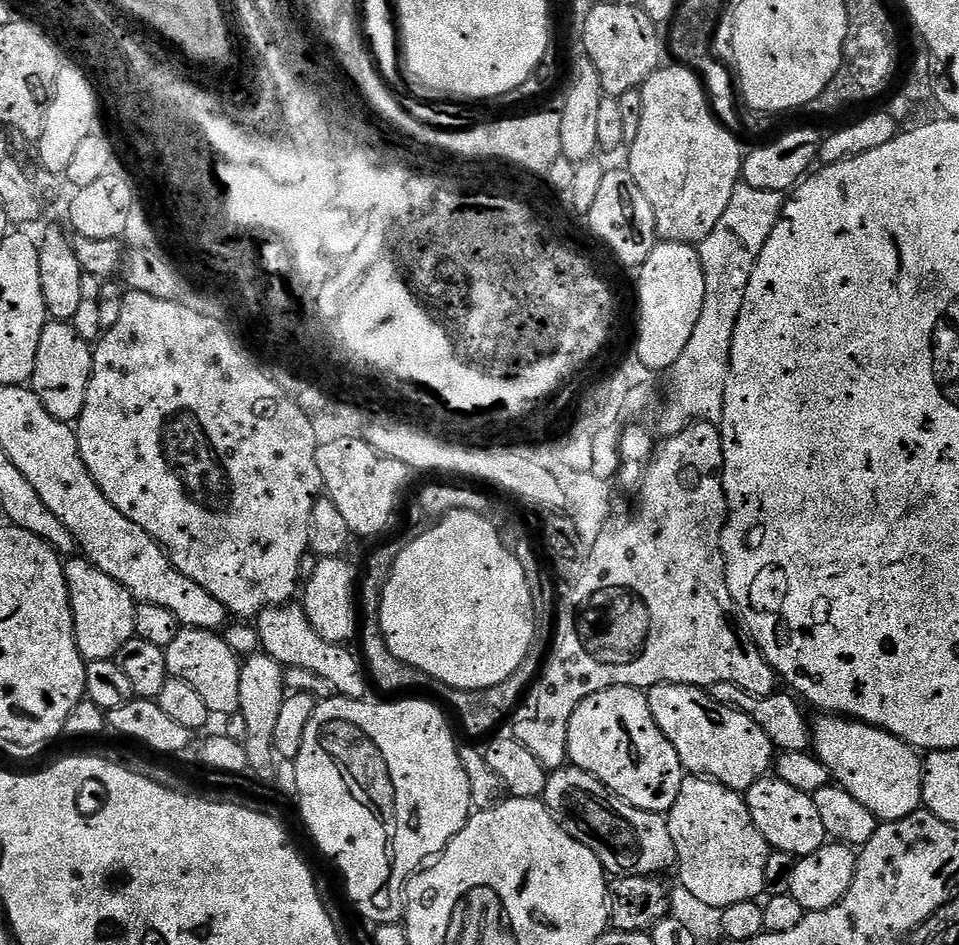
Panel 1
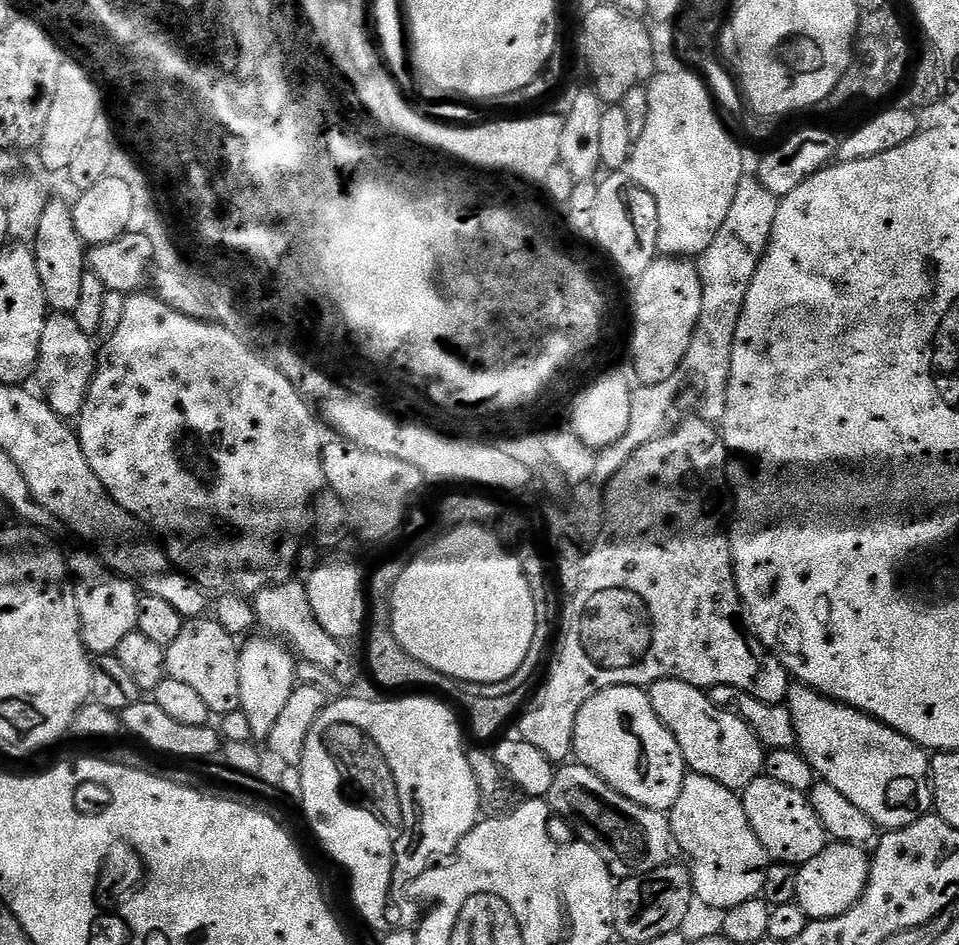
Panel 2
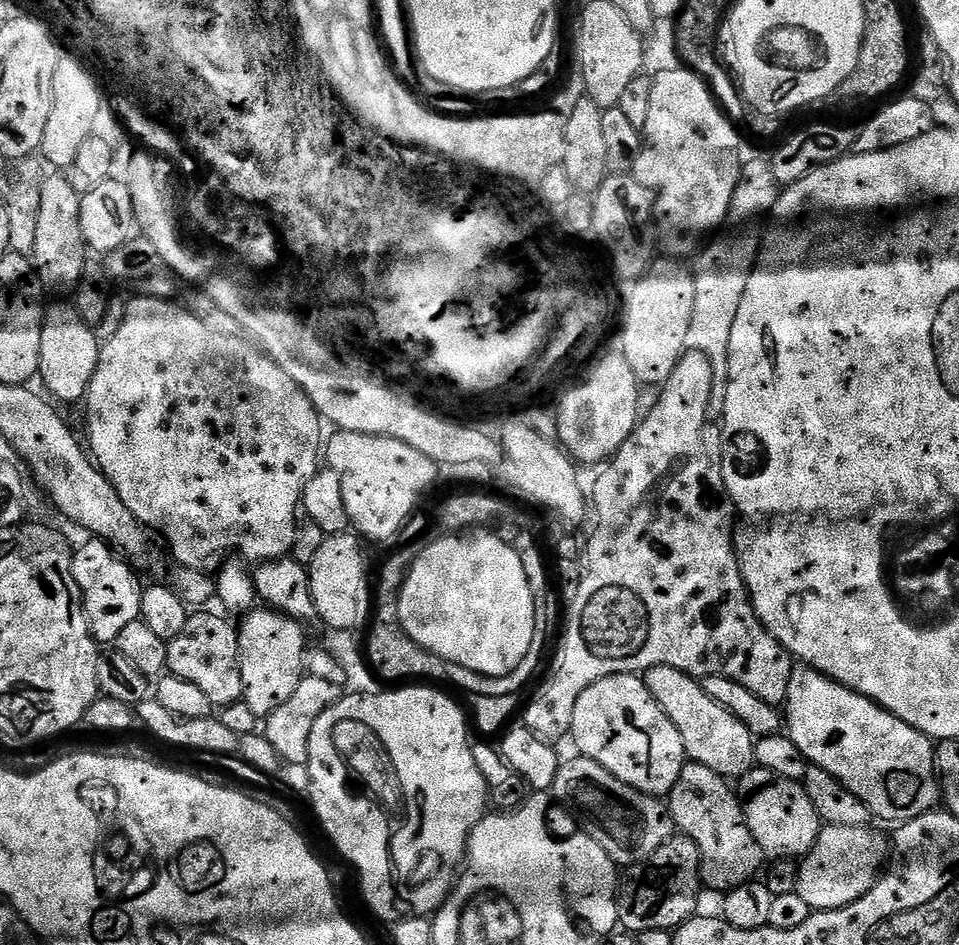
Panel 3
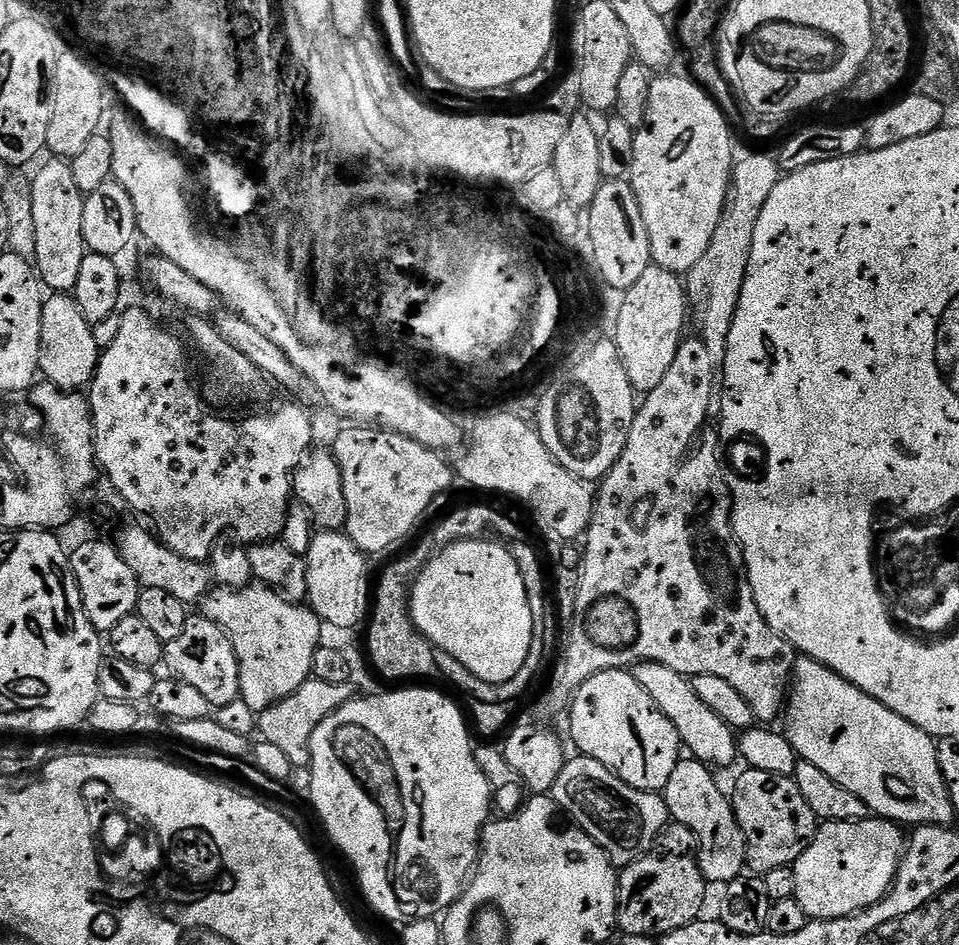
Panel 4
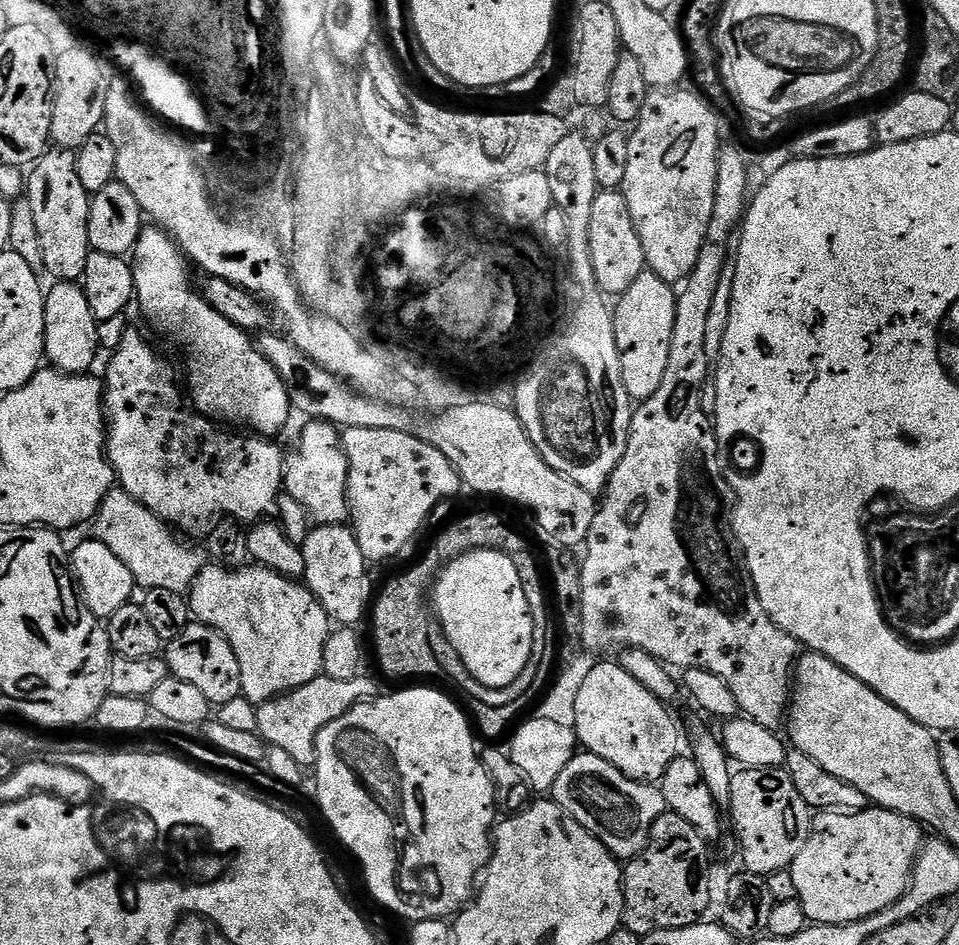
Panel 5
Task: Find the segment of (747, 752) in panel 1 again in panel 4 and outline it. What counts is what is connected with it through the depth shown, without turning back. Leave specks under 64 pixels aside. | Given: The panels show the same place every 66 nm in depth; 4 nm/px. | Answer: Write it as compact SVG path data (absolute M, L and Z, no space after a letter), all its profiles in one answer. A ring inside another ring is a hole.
M642 661L635 665L631 669L631 674L638 682L638 686L642 686L646 694L650 694L654 706L658 706L658 710L662 710L662 714L670 718L670 722L678 730L681 745L687 751L689 748L692 751L689 753L695 759L702 760L717 769L737 763L737 733L726 722L722 722L722 718L718 718L718 714L714 714L714 710L710 710L710 706L706 706L706 702L702 702L698 694L694 694L694 686L689 677L670 670L670 666L650 661Z

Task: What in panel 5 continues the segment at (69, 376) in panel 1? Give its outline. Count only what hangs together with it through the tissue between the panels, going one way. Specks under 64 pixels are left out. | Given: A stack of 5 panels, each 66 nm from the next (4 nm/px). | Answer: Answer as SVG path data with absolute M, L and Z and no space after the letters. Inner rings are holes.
M57 282L49 296L44 297L44 354L47 363L57 372L84 374L101 351L97 321L83 287L76 282Z

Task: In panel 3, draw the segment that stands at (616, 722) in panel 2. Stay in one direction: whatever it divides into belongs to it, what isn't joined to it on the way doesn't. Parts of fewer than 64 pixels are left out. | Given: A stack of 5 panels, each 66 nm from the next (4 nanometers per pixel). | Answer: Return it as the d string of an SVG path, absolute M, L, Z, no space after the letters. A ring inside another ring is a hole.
M630 673L607 676L582 690L574 706L570 740L576 743L583 759L598 762L618 782L657 798L672 793L686 763L678 726L654 702L643 679Z

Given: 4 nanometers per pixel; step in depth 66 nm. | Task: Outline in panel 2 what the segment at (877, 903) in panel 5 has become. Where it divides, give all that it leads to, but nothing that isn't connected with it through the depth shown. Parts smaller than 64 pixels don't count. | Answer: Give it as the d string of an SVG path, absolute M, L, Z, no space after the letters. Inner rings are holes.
M832 842L814 858L799 865L795 903L802 906L809 920L825 920L837 916L856 904L856 899L864 893L864 887L868 885L870 856L864 851L858 844Z

